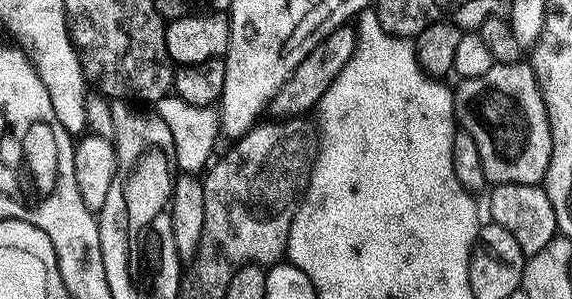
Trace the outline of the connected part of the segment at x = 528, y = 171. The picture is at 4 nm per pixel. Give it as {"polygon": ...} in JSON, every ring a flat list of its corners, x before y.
{"polygon":[[525,60,515,64,499,62,491,72,460,79,456,84,453,90,455,122,475,140,486,183,514,182,532,186,544,183,553,141,545,101,532,65]]}

